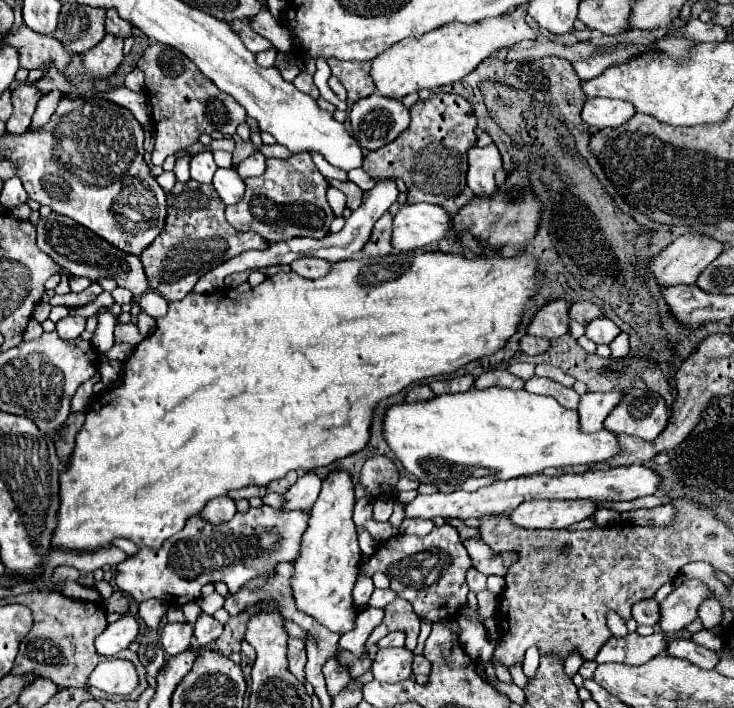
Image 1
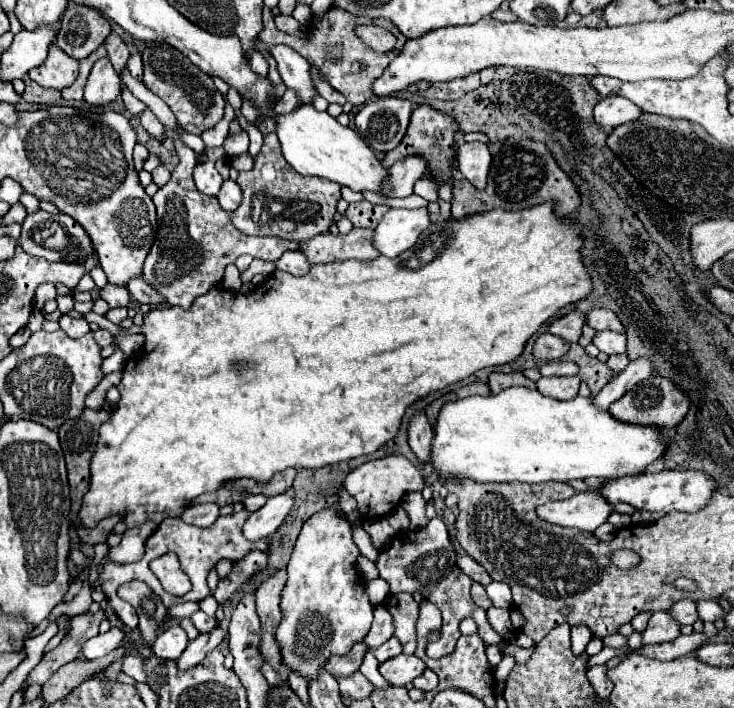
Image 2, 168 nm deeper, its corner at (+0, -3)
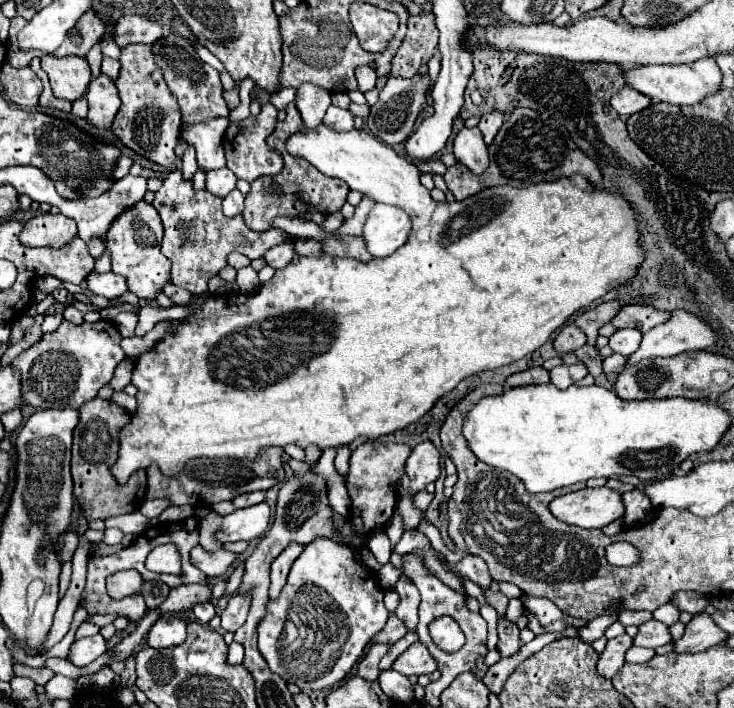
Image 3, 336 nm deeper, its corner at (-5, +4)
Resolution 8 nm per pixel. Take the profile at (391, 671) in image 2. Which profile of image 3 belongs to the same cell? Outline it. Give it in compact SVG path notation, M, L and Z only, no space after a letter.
M418 641L418 643L412 643L404 655L400 655L392 669L396 669L398 673L402 675L424 675L424 673L432 673L436 671L436 659L430 655L430 651Z

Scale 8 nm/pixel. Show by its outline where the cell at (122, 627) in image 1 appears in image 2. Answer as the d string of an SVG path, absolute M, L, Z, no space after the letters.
M111 628L111 630L105 632L105 634L97 634L95 638L89 638L89 640L83 644L81 654L83 654L87 660L103 658L103 656L107 656L109 652L113 652L115 648L123 646L123 640L125 640L125 630L123 630L123 628Z

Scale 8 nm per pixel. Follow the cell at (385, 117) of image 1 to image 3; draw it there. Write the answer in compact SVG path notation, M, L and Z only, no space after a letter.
M414 75L410 79L404 77L388 77L388 83L384 85L380 99L374 107L370 107L370 115L366 119L366 125L370 129L370 133L384 141L386 145L396 145L396 143L404 143L406 137L410 137L414 121L418 117L418 113L422 111L422 107L426 105L426 95L428 89L432 85L430 75Z

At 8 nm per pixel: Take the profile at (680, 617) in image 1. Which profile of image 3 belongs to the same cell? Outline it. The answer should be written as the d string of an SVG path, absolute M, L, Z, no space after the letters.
M646 621L640 625L638 629L638 635L634 637L634 645L638 647L660 647L660 645L666 645L668 641L672 641L670 637L670 631L668 631L668 625L660 623L660 621Z

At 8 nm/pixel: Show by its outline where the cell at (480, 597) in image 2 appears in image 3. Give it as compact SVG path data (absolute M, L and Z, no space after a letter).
M488 591L486 593L486 599L488 599L488 603L498 611L498 615L500 617L504 617L504 613L506 613L506 607L508 607L508 597L504 595L504 593L500 593L500 591Z

